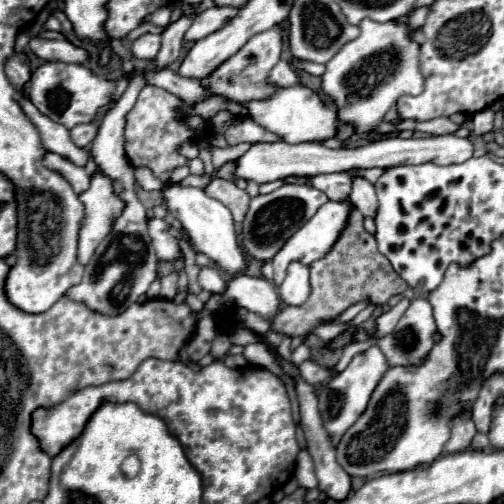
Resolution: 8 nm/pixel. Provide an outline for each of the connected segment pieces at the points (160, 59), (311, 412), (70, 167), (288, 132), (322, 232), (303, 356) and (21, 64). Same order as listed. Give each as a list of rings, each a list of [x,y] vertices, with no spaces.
[[[196,12],[182,14],[176,22],[172,22],[162,32],[162,48],[160,48],[160,52],[156,54],[156,60],[154,60],[158,68],[164,68],[164,66],[168,66],[170,62],[174,62],[178,58],[182,42],[184,42],[184,34],[190,28],[190,24],[194,22],[194,18],[196,18]]]
[[[280,360],[282,368],[286,374],[290,376],[296,376],[296,392],[298,392],[298,400],[300,400],[300,416],[302,416],[302,430],[306,434],[306,442],[308,442],[308,452],[314,460],[314,468],[316,468],[316,476],[318,476],[318,488],[320,492],[324,492],[328,498],[334,498],[334,500],[344,500],[350,492],[350,476],[340,468],[340,464],[336,462],[336,448],[328,436],[328,432],[324,430],[324,424],[322,424],[322,418],[320,418],[320,412],[318,412],[318,400],[314,396],[314,388],[310,384],[306,384],[300,374],[298,374],[298,368],[294,364],[288,364],[284,360]]]
[[[48,154],[44,162],[48,164],[48,168],[56,168],[56,172],[64,172],[64,178],[72,184],[76,194],[82,194],[90,188],[90,176],[86,174],[86,170],[80,166],[74,166],[70,160],[60,160],[60,156]]]
[[[300,84],[290,86],[290,88],[280,88],[270,98],[248,102],[246,108],[250,112],[250,118],[256,124],[266,128],[268,132],[274,132],[274,134],[282,136],[290,144],[298,144],[298,142],[322,142],[322,140],[334,136],[334,130],[338,126],[334,104],[326,102],[324,98],[320,98],[320,94],[316,94],[310,88],[300,86]]]
[[[346,198],[346,200],[340,200],[340,202],[326,202],[324,206],[320,206],[320,210],[284,244],[284,248],[272,258],[272,264],[274,264],[274,284],[280,286],[282,280],[284,280],[284,274],[286,274],[286,268],[292,260],[298,260],[302,264],[312,264],[314,260],[318,260],[320,256],[324,256],[332,244],[336,242],[336,236],[340,234],[340,228],[344,228],[344,220],[348,220],[348,208],[352,206],[352,202]]]
[[[300,344],[296,350],[292,350],[292,362],[296,364],[296,366],[300,366],[302,362],[306,362],[306,360],[310,360],[312,358],[312,354],[310,354],[310,348],[306,346],[306,344]]]
[[[14,54],[14,56],[6,62],[6,74],[8,74],[8,80],[10,80],[18,90],[22,90],[24,82],[30,80],[30,64],[28,64],[26,54]]]

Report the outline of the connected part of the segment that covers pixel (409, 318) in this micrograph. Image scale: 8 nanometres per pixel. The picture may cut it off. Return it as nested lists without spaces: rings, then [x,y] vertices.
[[[414,298],[400,318],[396,330],[378,340],[388,364],[416,364],[428,356],[432,344],[438,340],[432,306],[426,298]]]

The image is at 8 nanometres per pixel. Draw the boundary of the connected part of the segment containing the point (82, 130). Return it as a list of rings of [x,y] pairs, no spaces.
[[[78,124],[76,128],[70,130],[70,136],[72,136],[72,140],[74,140],[80,148],[86,148],[86,146],[94,140],[96,132],[98,132],[98,126],[96,126],[96,124]]]

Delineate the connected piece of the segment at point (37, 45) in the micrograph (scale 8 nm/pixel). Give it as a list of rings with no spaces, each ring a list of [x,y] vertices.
[[[32,38],[28,42],[28,48],[32,54],[36,54],[42,60],[60,60],[60,62],[80,62],[88,64],[90,54],[88,50],[74,46],[68,40],[44,40],[44,38]]]

